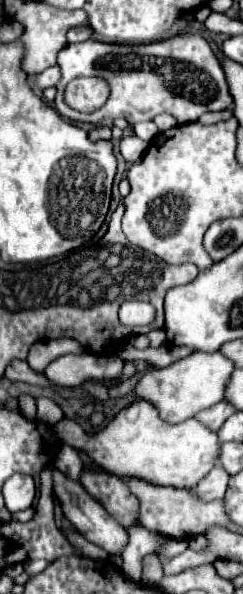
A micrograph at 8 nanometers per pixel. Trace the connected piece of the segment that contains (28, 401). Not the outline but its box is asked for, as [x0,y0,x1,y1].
[18,394,37,419]

